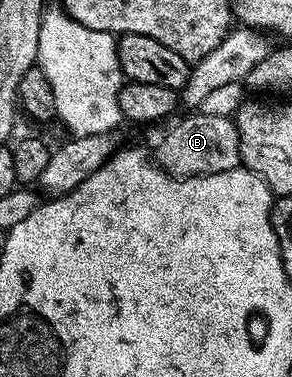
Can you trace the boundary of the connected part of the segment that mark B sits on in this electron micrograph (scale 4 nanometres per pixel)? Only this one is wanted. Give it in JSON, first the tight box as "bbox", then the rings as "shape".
{"bbox":[154,111,241,177],"shape":[[[199,111],[187,114],[164,138],[160,141],[156,153],[154,149],[154,160],[160,168],[172,174],[173,177],[205,177],[211,173],[221,173],[237,168],[241,164],[240,159],[240,135],[235,120],[222,115],[206,115]]]}

